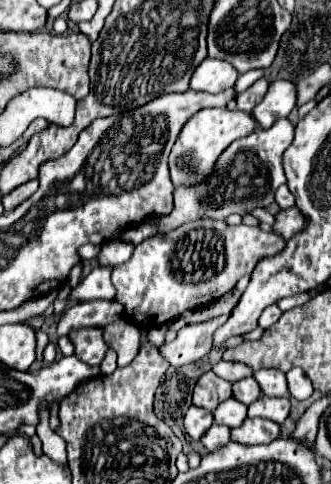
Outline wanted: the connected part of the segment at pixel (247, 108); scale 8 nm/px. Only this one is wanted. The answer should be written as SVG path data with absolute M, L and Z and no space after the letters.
M260 78L258 82L254 82L246 92L238 94L238 98L236 98L236 102L238 102L238 110L242 110L242 112L252 112L254 106L264 98L266 90L268 90L268 82L266 82L266 78Z

